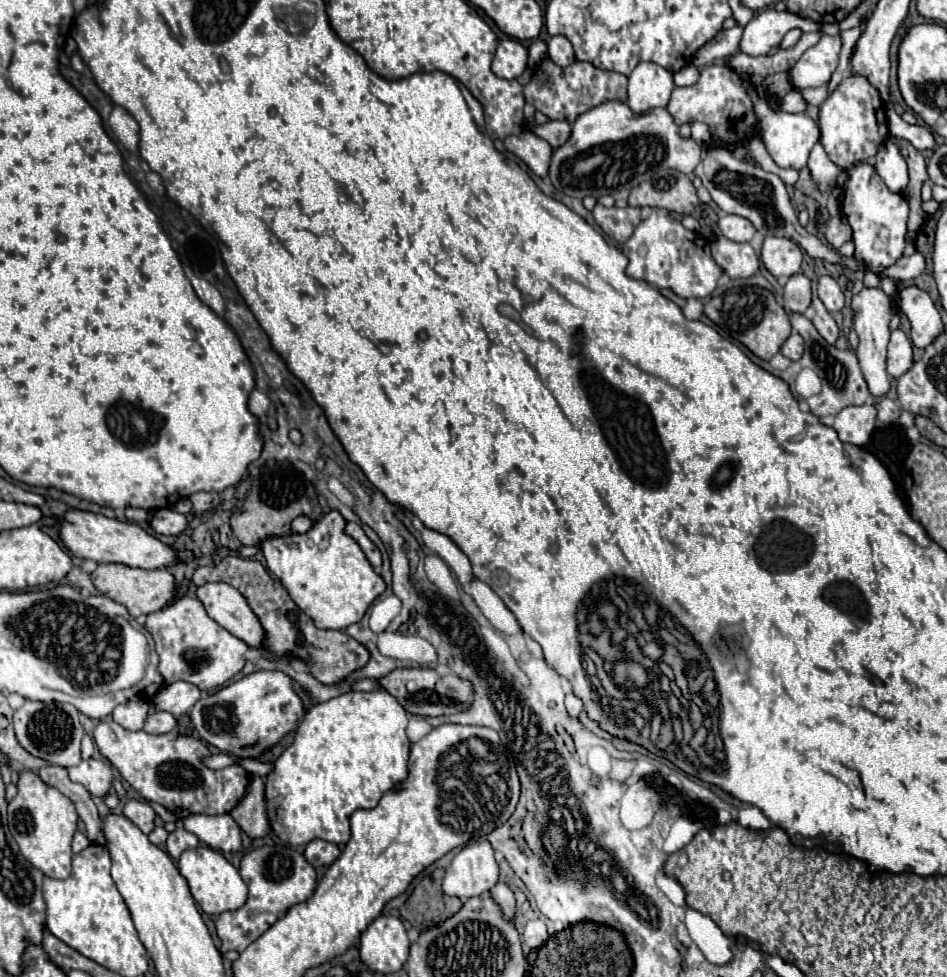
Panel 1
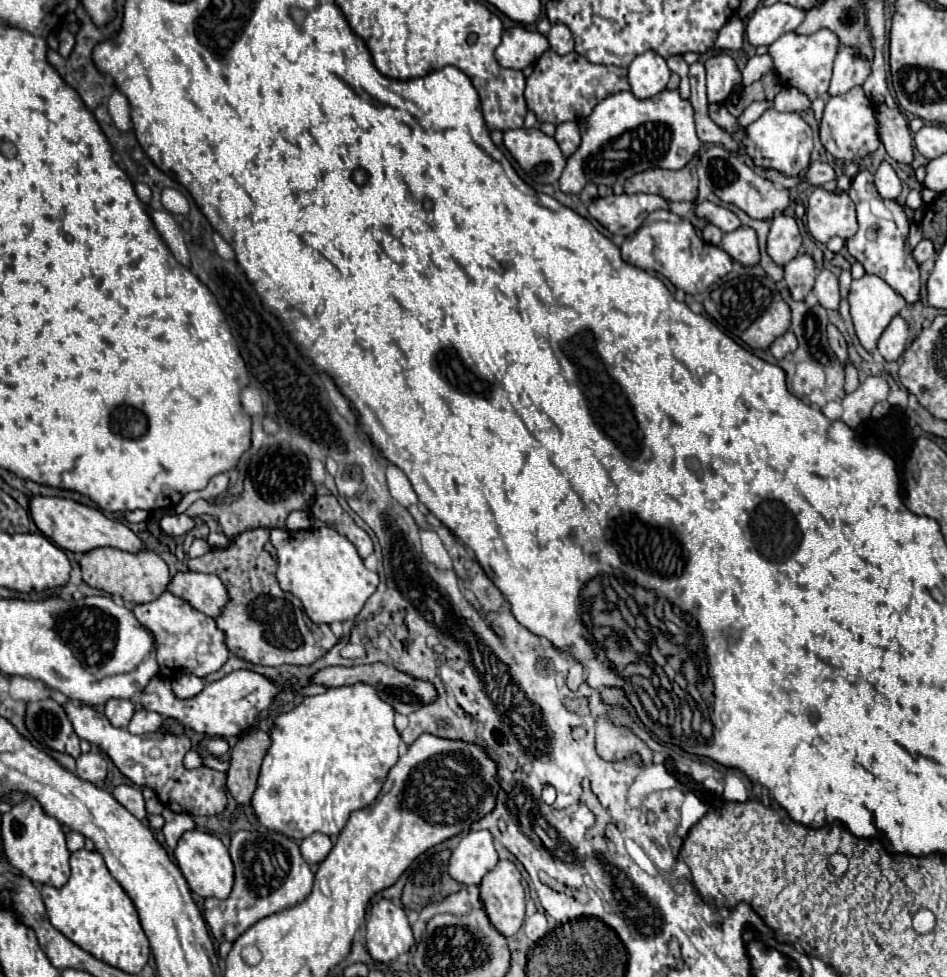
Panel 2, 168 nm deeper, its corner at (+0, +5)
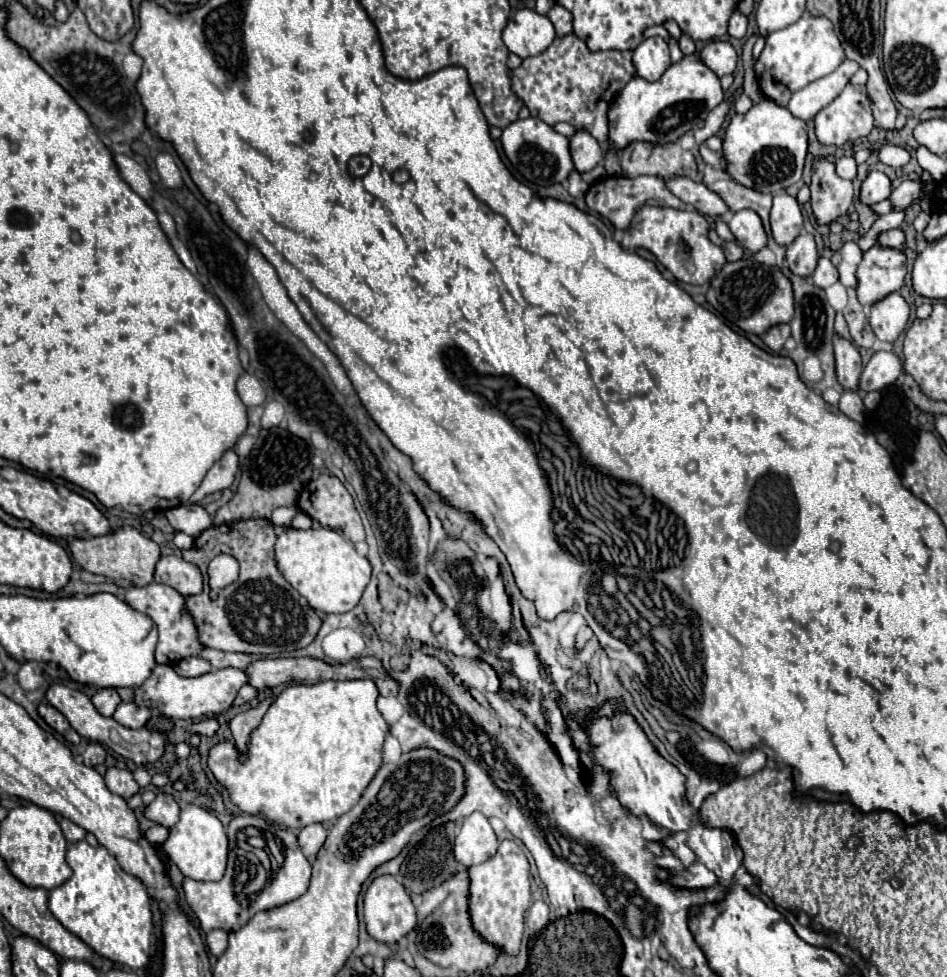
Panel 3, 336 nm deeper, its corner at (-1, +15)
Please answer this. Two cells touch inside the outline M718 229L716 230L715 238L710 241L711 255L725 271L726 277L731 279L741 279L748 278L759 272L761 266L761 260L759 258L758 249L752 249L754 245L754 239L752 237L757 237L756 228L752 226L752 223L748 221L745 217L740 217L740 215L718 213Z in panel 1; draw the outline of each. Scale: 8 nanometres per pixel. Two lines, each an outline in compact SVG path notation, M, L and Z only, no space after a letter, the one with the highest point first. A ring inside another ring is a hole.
M718 213L718 234L738 243L754 243L752 237L757 237L756 228L745 217L740 215Z
M721 234L710 241L711 255L731 279L748 278L759 272L761 260L754 243L738 243Z

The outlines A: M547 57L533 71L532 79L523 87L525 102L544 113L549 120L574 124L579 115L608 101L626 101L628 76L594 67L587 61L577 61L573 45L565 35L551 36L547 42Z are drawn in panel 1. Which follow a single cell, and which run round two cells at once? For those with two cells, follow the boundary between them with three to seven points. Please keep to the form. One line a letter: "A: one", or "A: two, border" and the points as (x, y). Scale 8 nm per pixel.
A: two, border (547, 57), (560, 66), (566, 66), (576, 60)

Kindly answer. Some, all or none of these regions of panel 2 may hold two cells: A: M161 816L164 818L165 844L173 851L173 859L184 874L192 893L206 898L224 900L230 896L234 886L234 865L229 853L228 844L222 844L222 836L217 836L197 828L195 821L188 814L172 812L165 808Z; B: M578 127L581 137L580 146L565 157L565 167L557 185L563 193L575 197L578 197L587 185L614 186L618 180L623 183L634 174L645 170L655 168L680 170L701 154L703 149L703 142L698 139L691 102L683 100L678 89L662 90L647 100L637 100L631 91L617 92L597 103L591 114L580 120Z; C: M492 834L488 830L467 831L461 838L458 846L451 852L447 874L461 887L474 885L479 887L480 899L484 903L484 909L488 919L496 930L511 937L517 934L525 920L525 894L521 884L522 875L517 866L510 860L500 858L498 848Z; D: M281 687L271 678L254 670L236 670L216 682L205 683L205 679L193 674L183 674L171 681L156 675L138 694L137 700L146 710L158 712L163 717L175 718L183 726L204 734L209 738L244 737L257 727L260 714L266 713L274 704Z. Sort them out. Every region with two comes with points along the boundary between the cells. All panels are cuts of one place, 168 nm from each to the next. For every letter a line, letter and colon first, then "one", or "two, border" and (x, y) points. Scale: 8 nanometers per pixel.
A: two, border (197, 828), (186, 831), (177, 841), (173, 851)
B: one
C: two, border (500, 858), (481, 880), (479, 886)
D: two, border (171, 681), (171, 691), (181, 699), (195, 696), (206, 684)

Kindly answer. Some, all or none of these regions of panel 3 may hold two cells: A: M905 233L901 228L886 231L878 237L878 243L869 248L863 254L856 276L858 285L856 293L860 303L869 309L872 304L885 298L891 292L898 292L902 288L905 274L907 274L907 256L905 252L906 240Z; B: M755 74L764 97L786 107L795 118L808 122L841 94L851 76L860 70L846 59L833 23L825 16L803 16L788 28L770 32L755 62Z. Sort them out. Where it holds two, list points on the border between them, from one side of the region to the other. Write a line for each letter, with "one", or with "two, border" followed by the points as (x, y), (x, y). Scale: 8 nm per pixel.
A: two, border (878, 243), (891, 247), (904, 250)
B: two, border (845, 58), (834, 69), (799, 89), (788, 100), (786, 107)

